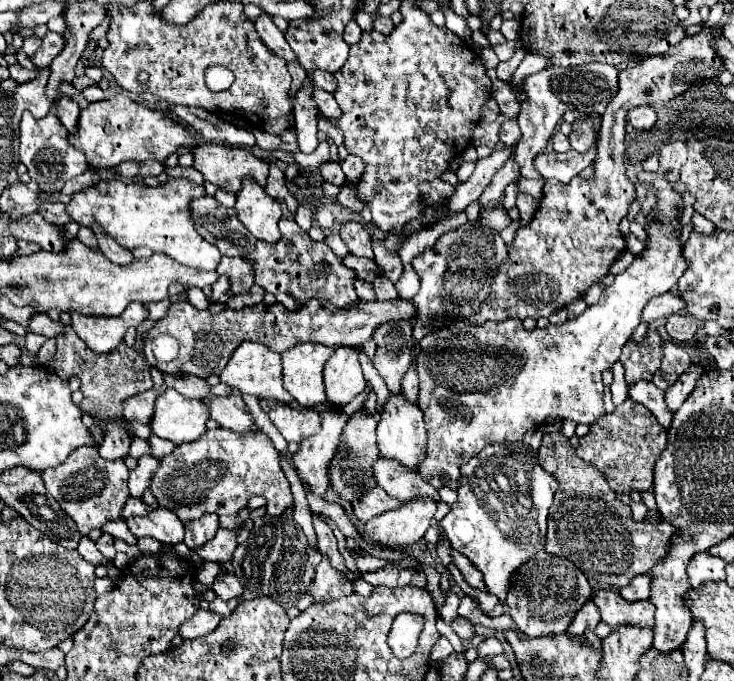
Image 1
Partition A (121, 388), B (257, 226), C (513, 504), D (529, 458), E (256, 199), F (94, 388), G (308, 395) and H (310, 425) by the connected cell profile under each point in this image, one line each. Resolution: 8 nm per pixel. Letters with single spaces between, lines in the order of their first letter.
A F
B E
C D
G
H

